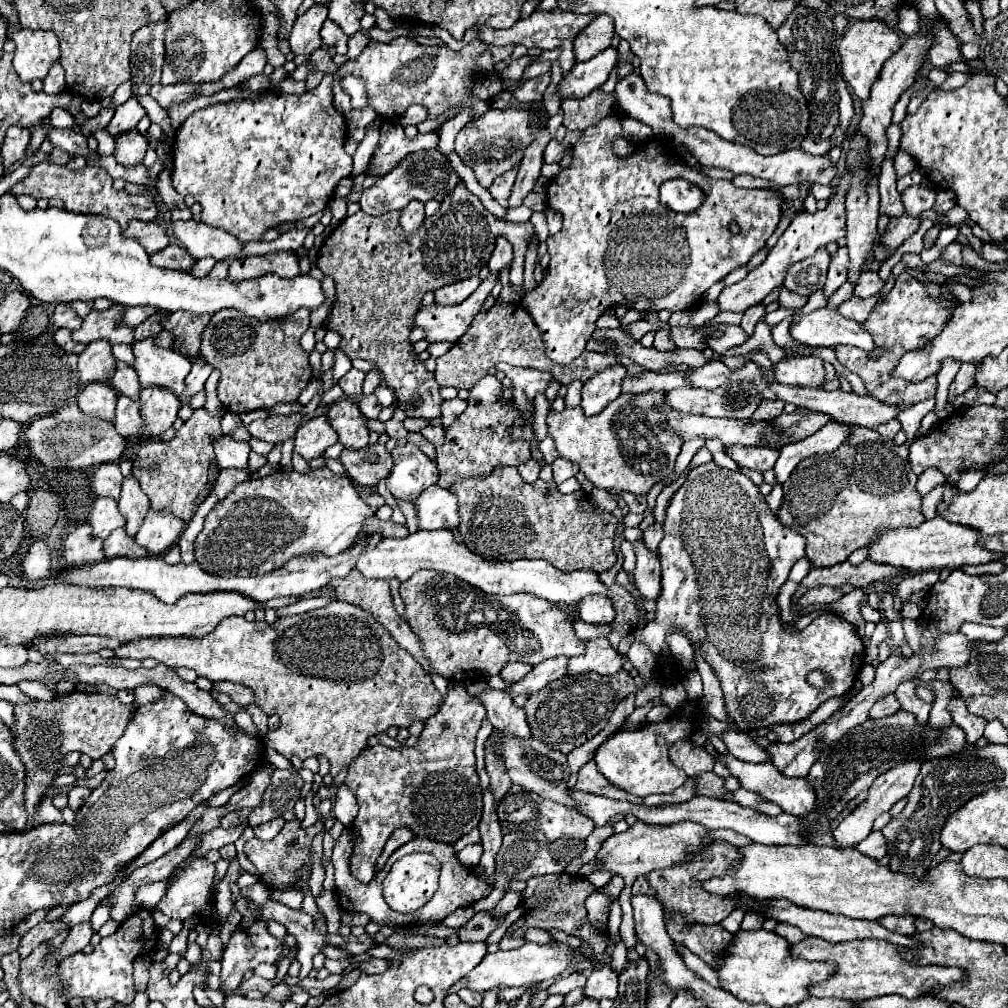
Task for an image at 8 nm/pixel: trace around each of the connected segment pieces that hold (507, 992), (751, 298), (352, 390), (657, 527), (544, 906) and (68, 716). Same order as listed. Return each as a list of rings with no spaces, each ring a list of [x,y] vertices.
[[[531,984],[531,986],[525,986],[525,988],[503,988],[501,990],[501,994],[499,994],[499,1000],[505,1000],[505,1002],[511,1002],[511,1000],[517,1000],[523,992],[527,992],[527,990],[531,990],[535,984]]]
[[[845,172],[845,174],[841,176],[837,188],[835,188],[835,190],[837,190],[837,196],[833,196],[833,198],[829,200],[829,206],[827,206],[825,210],[817,210],[815,214],[797,212],[795,218],[791,220],[789,228],[787,228],[787,230],[783,232],[783,236],[777,240],[775,248],[769,252],[767,260],[765,260],[757,270],[749,272],[745,280],[741,280],[741,282],[737,282],[737,284],[733,284],[733,286],[725,286],[725,288],[723,288],[719,300],[717,300],[717,302],[719,302],[719,310],[721,310],[721,312],[745,312],[747,308],[751,308],[751,306],[755,306],[755,304],[761,304],[763,298],[765,298],[771,290],[775,290],[775,288],[779,288],[779,286],[783,284],[783,280],[785,280],[785,276],[787,276],[787,270],[789,270],[795,262],[799,262],[799,260],[803,260],[803,258],[809,258],[809,256],[813,256],[813,254],[817,252],[817,248],[821,248],[821,246],[825,246],[825,244],[829,244],[829,242],[833,242],[833,240],[843,238],[843,236],[845,236],[845,194],[847,194],[847,190],[849,190],[849,184],[851,184],[851,180],[849,180],[849,174]]]
[[[351,368],[337,384],[343,388],[343,392],[345,392],[345,396],[349,396],[349,398],[357,398],[357,396],[361,396],[361,386],[363,386],[363,378],[365,378],[365,374],[363,372],[359,372],[359,370],[355,370],[355,368]]]
[[[653,522],[649,528],[643,530],[643,542],[645,542],[647,548],[653,550],[653,552],[657,552],[657,546],[659,546],[661,538],[663,538],[663,526],[661,526],[659,522]]]
[[[567,872],[561,874],[547,874],[547,876],[535,876],[527,880],[527,890],[521,892],[521,908],[523,908],[523,924],[515,930],[509,930],[501,942],[499,948],[519,948],[525,944],[525,932],[527,928],[543,928],[543,930],[563,930],[565,934],[577,936],[585,942],[589,942],[593,954],[603,954],[607,948],[607,934],[597,930],[595,924],[589,924],[587,920],[587,908],[585,900],[589,894],[595,892],[595,886],[581,876],[573,876]]]
[[[73,690],[65,698],[55,698],[51,702],[37,700],[33,704],[15,704],[15,726],[13,746],[25,766],[25,810],[27,810],[27,824],[33,826],[33,814],[37,806],[47,796],[47,790],[53,786],[55,778],[59,776],[61,762],[69,752],[83,752],[89,754],[93,760],[99,760],[107,752],[111,752],[113,744],[121,738],[127,722],[131,720],[135,706],[123,706],[117,696],[107,694],[85,694]]]

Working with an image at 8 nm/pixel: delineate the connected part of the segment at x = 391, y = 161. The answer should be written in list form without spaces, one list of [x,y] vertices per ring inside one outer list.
[[[385,122],[381,126],[379,148],[373,154],[371,170],[367,174],[383,176],[383,174],[391,172],[405,156],[409,156],[413,152],[419,152],[419,150],[437,148],[437,142],[439,142],[437,132],[417,134],[413,140],[409,140],[399,122]]]

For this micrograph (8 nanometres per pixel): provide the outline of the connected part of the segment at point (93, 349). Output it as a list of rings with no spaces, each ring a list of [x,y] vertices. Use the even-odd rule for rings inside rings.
[[[107,340],[91,342],[79,354],[79,378],[83,384],[107,382],[115,374],[115,358],[111,354],[111,344]]]

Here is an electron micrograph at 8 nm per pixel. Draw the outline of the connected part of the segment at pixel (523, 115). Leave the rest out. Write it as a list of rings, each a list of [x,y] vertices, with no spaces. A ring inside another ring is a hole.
[[[505,108],[505,110],[487,110],[481,118],[469,122],[455,140],[455,152],[461,160],[473,168],[481,186],[489,188],[497,176],[517,166],[523,158],[523,150],[533,138],[533,132],[539,128],[537,116],[521,110],[521,108]]]

